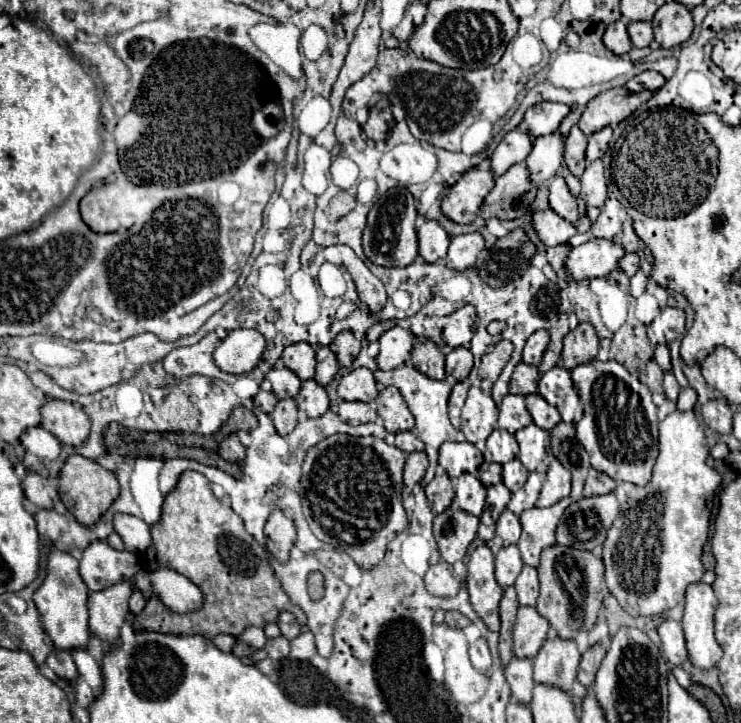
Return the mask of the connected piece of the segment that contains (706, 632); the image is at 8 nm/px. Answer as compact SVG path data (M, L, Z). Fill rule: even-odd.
M696 582L686 588L684 634L690 662L696 668L714 668L722 658L722 648L714 638L714 612L718 598L710 584Z

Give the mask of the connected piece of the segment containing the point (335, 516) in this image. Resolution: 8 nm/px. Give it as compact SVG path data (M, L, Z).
M334 434L320 444L312 446L306 454L302 476L310 476L310 484L304 486L306 500L304 516L316 538L330 544L332 548L346 552L362 570L374 568L386 552L386 546L396 538L396 534L408 528L406 510L402 506L402 468L406 462L406 454L396 446L388 446L382 438L364 436L354 438L348 434Z

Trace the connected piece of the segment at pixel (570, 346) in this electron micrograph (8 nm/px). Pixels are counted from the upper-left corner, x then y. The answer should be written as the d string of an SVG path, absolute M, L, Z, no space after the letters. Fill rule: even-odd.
M582 322L576 330L564 336L564 350L562 350L562 366L572 370L580 364L594 360L598 354L598 336L592 324Z

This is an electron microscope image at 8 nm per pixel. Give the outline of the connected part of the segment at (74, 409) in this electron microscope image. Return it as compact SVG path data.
M48 400L44 404L42 426L68 446L82 446L90 434L90 420L84 410L64 400Z

